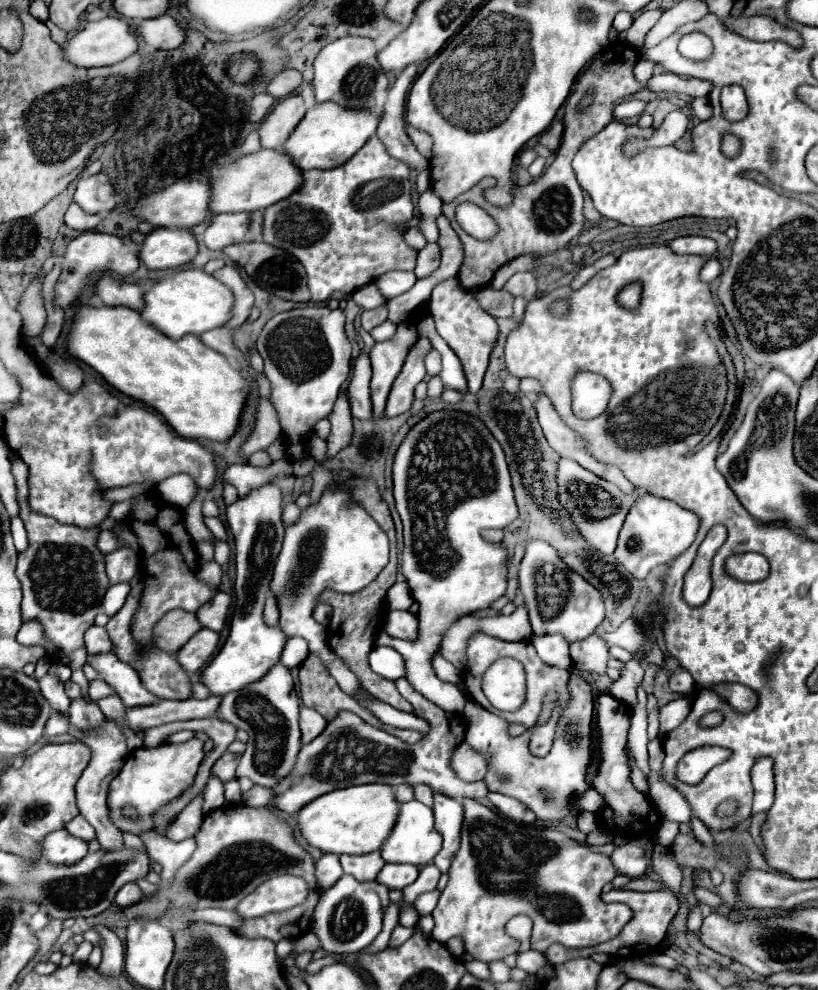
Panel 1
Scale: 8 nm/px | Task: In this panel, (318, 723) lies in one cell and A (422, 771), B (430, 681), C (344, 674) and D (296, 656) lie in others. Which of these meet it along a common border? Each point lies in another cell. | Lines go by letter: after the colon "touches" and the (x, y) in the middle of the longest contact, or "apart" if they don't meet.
A: touches (317, 735)
B: apart
C: apart
D: apart

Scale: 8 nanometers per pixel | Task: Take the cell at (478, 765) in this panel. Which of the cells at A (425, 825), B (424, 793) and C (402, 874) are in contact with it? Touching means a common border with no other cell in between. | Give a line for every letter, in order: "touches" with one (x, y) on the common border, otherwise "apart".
A: apart
B: apart
C: apart

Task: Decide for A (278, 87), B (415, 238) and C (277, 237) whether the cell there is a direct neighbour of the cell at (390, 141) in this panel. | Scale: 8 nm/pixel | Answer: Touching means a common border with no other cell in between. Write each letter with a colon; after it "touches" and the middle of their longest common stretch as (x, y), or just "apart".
A: apart
B: apart
C: touches (390, 154)

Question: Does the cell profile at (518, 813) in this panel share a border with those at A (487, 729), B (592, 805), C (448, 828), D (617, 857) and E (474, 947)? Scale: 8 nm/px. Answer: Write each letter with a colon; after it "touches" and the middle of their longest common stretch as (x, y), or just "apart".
A: touches (517, 800)
B: apart
C: apart
D: apart
E: touches (513, 819)

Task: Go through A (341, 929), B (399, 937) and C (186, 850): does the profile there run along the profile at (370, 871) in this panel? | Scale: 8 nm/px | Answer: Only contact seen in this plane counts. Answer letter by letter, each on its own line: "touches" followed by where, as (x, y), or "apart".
A: touches (357, 879)
B: apart
C: apart

